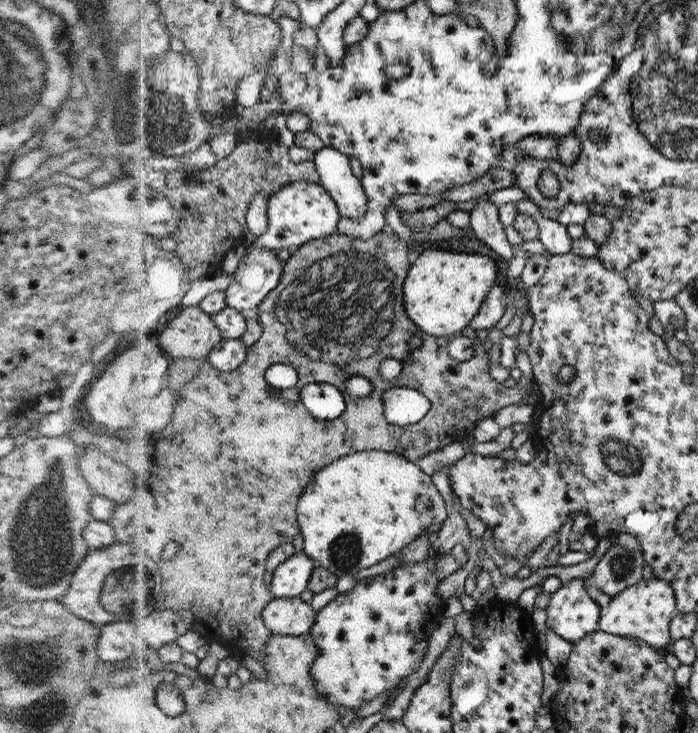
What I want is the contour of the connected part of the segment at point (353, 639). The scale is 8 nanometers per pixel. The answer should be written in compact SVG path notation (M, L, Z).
M434 551L427 559L416 564L396 567L389 573L362 579L351 591L339 593L318 612L316 624L310 633L321 653L313 662L312 675L318 683L318 691L328 701L357 710L380 698L387 690L396 688L402 679L419 670L422 656L428 650L430 632L444 616L444 602L436 596L440 582L436 576L436 559L439 555Z

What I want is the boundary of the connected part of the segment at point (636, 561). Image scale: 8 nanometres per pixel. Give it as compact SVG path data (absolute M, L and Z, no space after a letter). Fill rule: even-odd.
M614 543L593 572L583 579L584 586L587 590L593 586L613 597L642 579L644 563L641 550L632 552Z

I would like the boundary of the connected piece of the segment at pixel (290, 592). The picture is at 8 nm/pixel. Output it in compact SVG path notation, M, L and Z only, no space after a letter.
M305 552L296 553L276 570L271 587L276 599L300 597L309 589L318 562Z

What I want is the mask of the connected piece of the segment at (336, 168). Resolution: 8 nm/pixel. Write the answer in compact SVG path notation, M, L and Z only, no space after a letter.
M332 146L316 153L321 183L339 203L343 218L358 221L368 215L369 197L362 179L352 170L350 155Z

